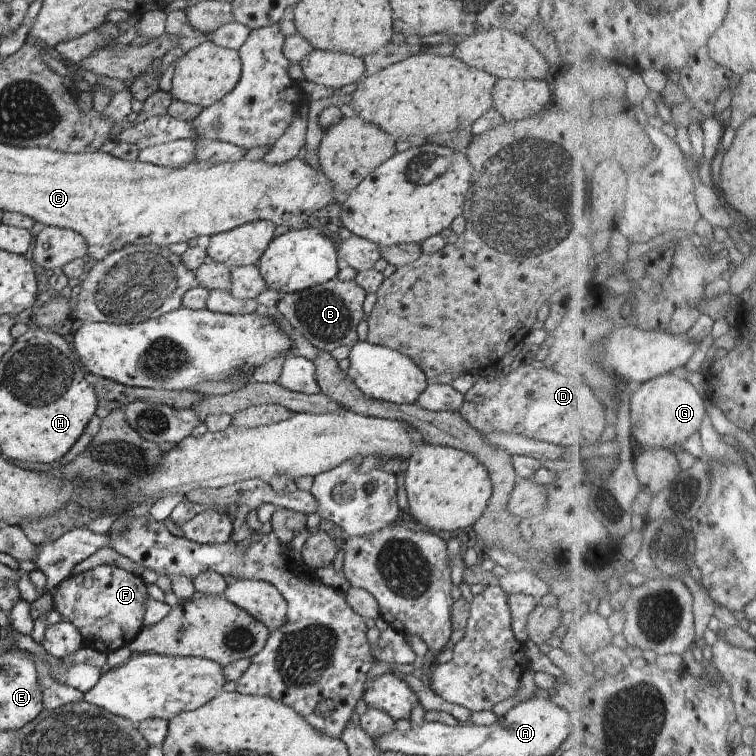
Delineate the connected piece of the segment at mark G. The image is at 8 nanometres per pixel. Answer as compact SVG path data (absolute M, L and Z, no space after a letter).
M668 373L659 377L656 377L655 379L649 380L646 383L643 383L643 387L637 391L635 391L635 394L633 398L631 399L631 418L632 418L632 433L634 434L634 437L636 440L641 442L645 447L658 447L658 448L672 448L672 446L677 446L678 444L684 444L686 440L690 440L698 430L701 430L701 428L704 426L706 422L706 416L708 416L708 399L704 398L702 394L700 394L700 390L690 382L690 380L686 380L686 378L682 378L682 376L678 374L672 374Z

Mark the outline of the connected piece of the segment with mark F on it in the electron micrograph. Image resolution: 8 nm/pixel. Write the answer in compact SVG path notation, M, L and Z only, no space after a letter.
M100 565L80 574L71 573L60 581L54 594L53 610L62 616L62 621L76 627L86 646L105 642L108 650L114 651L128 646L143 628L148 596L147 583L141 577L118 566Z

